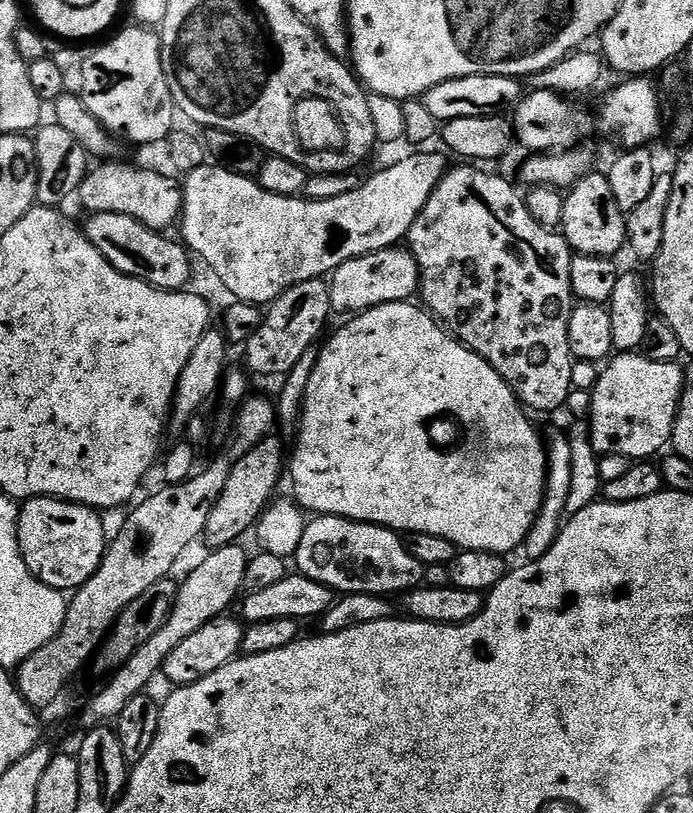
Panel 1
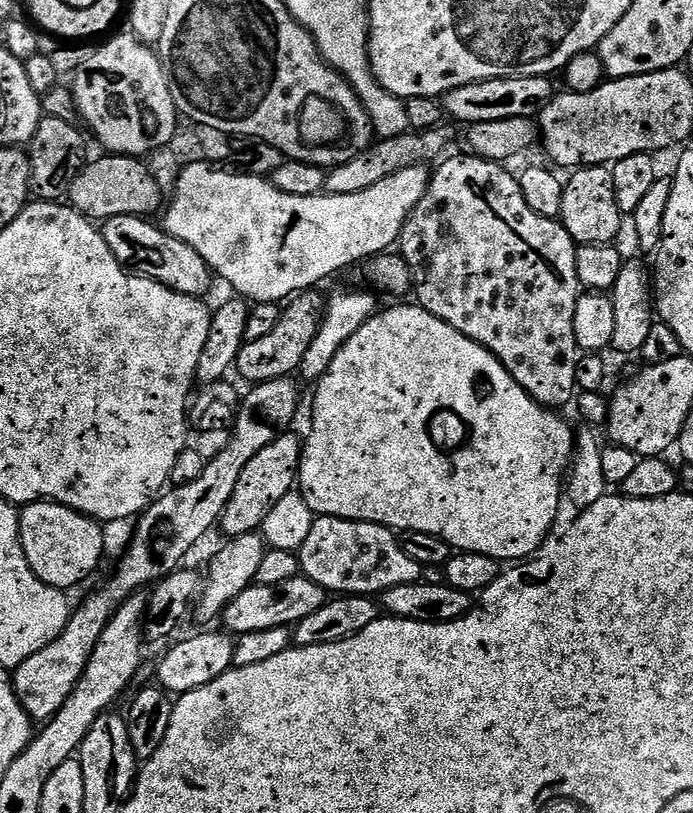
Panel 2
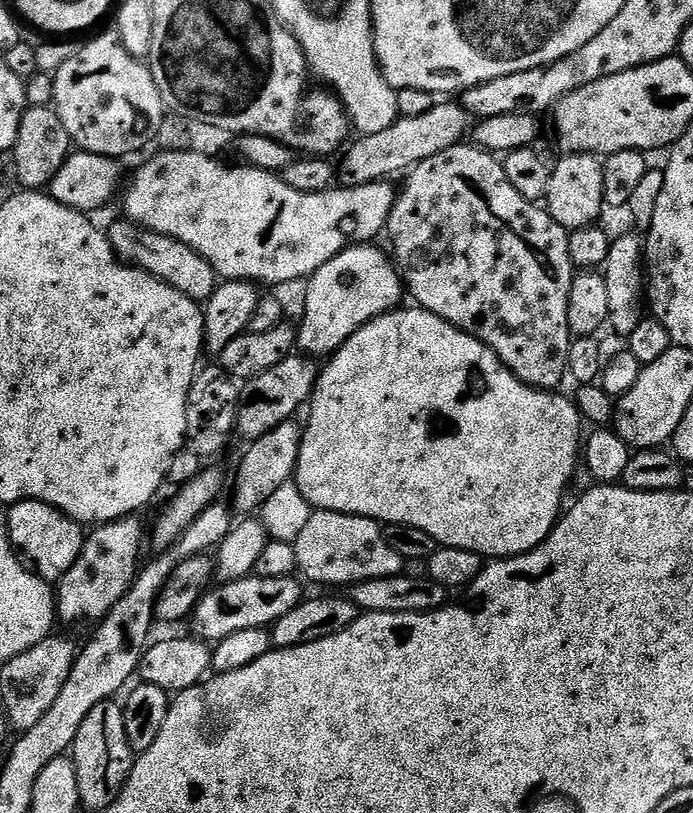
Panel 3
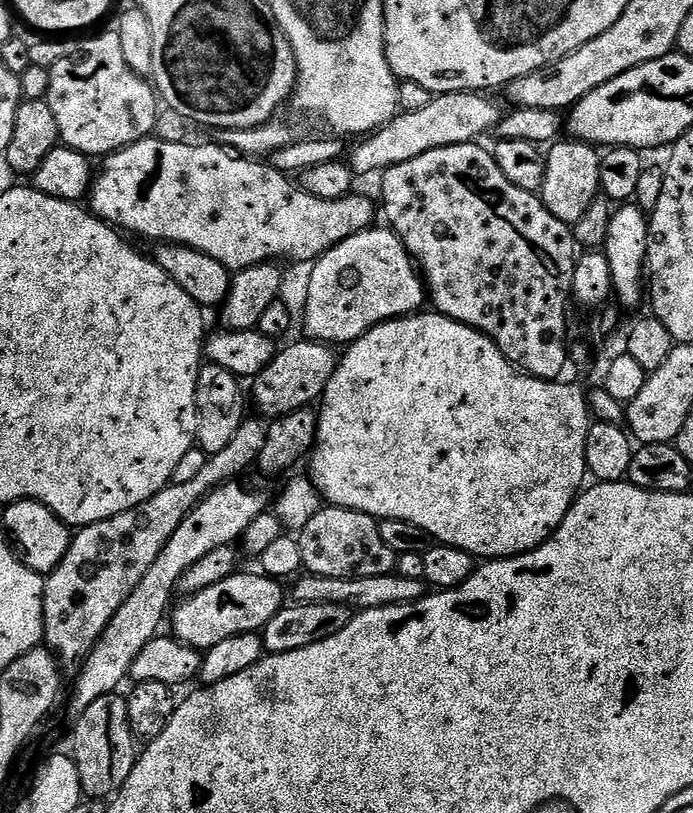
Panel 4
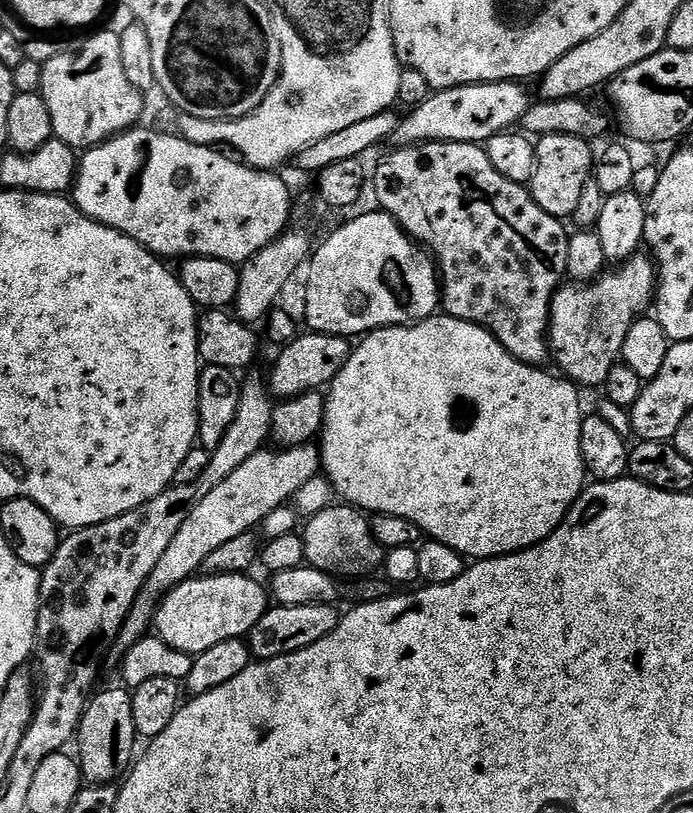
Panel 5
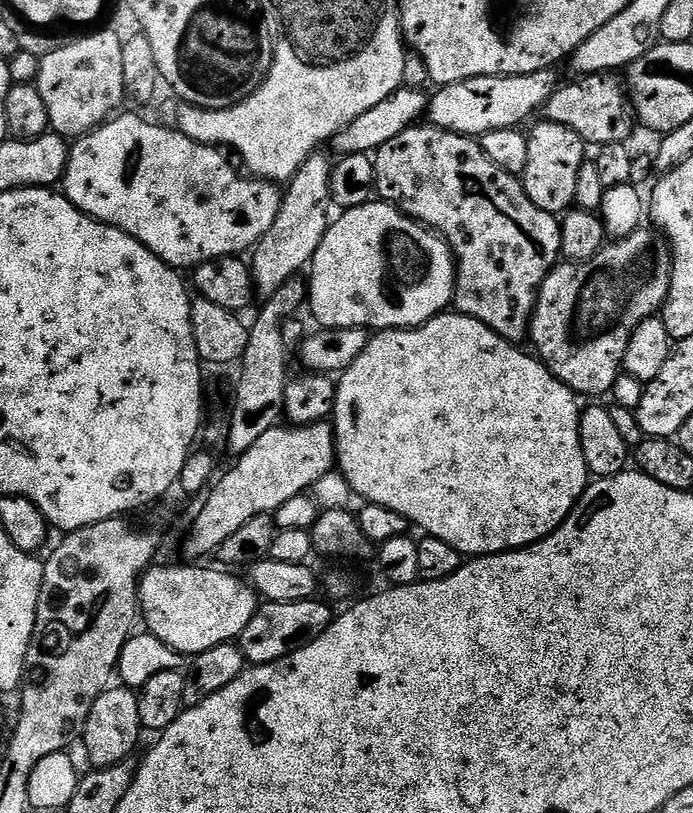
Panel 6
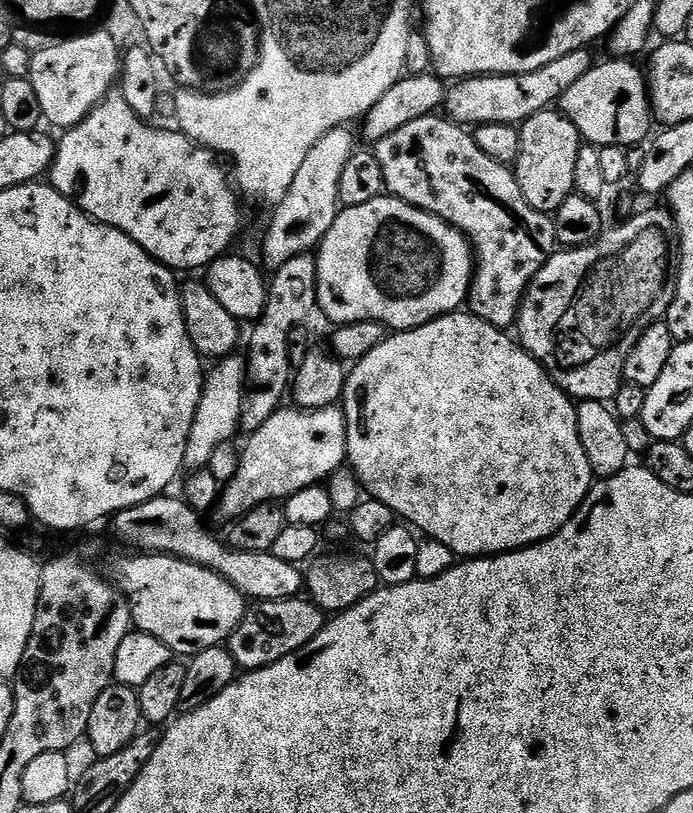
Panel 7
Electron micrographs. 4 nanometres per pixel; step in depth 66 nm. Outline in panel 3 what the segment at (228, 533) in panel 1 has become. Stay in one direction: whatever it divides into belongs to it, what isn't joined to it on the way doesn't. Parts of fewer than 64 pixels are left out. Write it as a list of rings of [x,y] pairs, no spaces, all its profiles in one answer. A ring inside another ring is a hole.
[[[295,419],[282,422],[274,426],[274,430],[270,430],[262,438],[251,441],[247,445],[248,453],[240,460],[240,469],[236,472],[236,493],[232,496],[233,501],[231,500],[237,513],[259,513],[267,499],[283,483],[293,479],[302,439],[301,425],[299,423],[296,425],[296,423]]]

